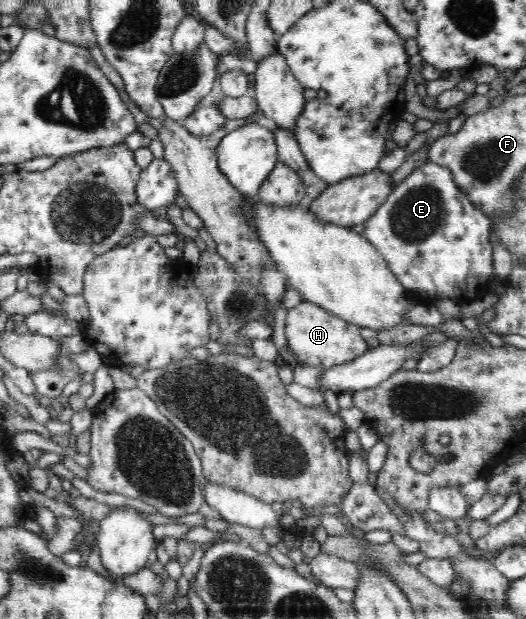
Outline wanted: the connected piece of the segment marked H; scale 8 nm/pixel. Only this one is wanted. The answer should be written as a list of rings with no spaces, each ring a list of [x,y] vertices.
[[[306,300],[287,311],[285,334],[289,350],[295,354],[299,365],[320,367],[324,372],[331,367],[354,360],[370,349],[367,341],[361,337],[360,328],[357,325],[348,323]]]

